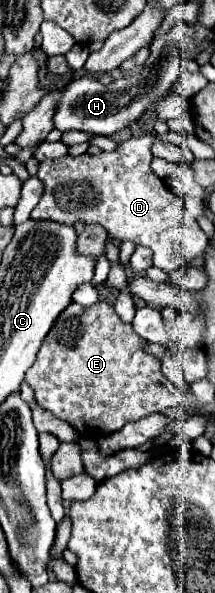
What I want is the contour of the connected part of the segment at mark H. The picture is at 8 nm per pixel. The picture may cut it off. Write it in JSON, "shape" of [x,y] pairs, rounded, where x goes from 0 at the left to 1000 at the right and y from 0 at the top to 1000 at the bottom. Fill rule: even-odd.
{"shape":[[[828,39],[791,56],[744,59],[707,69],[698,96],[670,106],[651,130],[567,130],[512,143],[474,143],[428,126],[381,126],[326,137],[260,174],[251,191],[251,214],[270,221],[400,221],[428,228],[512,231],[540,221],[595,214],[605,207],[642,204],[679,180],[716,177],[753,167],[819,140],[837,126],[837,110],[856,96],[884,96],[912,79],[902,52],[874,39]]]}

